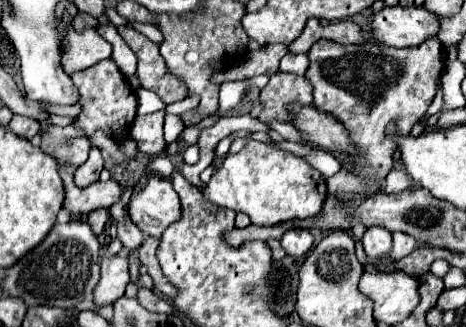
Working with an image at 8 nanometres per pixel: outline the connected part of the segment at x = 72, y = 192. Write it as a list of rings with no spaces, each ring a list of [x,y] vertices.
[[[61,166],[61,178],[65,182],[65,208],[73,214],[89,214],[99,208],[111,208],[123,196],[121,184],[115,180],[95,182],[87,188],[77,188],[73,184],[73,174],[65,174]]]

